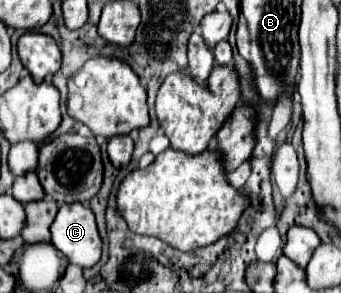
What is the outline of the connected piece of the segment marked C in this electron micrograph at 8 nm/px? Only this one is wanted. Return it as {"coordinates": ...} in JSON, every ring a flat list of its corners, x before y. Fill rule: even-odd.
{"coordinates":[[62,204,52,222,52,244,80,268,92,268,102,256,102,240,94,212,80,204]]}

